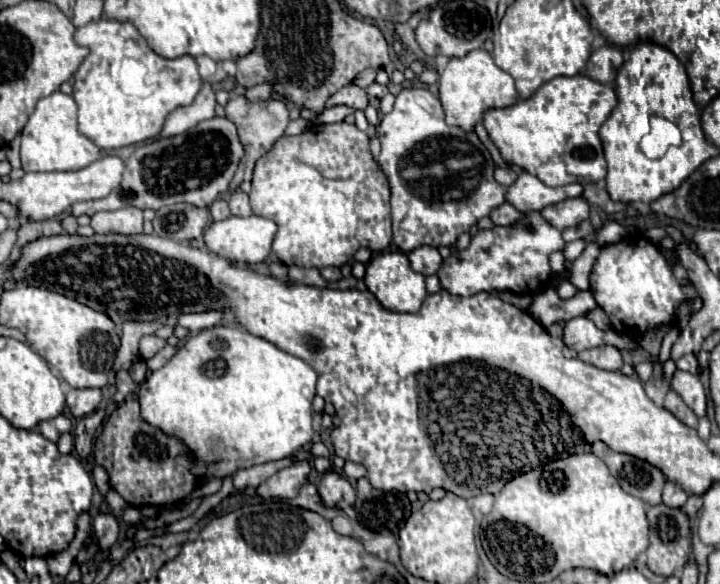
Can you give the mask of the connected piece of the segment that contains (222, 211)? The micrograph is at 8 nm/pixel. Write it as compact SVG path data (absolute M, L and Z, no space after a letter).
M218 198L212 206L210 206L210 214L214 220L224 220L230 216L230 208L228 208L228 202L224 198Z

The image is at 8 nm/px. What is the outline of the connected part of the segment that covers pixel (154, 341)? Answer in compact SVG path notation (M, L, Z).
M144 336L144 338L140 340L140 356L142 356L144 360L152 358L164 344L166 344L166 340L162 340L162 338L158 338L158 336Z

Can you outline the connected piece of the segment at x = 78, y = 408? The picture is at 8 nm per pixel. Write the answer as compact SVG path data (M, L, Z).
M98 388L68 390L66 392L66 404L76 418L84 418L90 412L94 412L98 408L100 400L102 400L102 390L98 390Z

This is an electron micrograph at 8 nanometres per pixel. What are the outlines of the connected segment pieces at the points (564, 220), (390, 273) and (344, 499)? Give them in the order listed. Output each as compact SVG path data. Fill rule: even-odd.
M570 198L552 206L546 206L542 210L542 216L558 230L578 226L582 220L590 216L590 206L584 198Z
M382 252L374 256L366 266L364 282L368 290L384 304L384 308L394 312L418 312L422 306L422 300L426 298L426 284L424 276L412 270L410 260L404 252Z
M338 472L324 474L320 486L318 486L320 498L326 506L332 508L348 508L356 500L356 488L350 484L350 480Z

